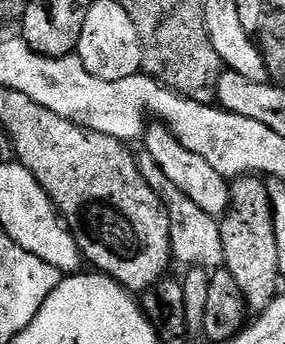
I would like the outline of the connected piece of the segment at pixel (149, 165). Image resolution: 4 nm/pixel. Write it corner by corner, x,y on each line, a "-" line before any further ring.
139,152
136,160
140,167
140,175
144,175
148,187
156,191
156,195
166,206
166,213
170,217
170,251
173,260
177,264
179,261
182,267
199,265
209,271
223,268
226,260
219,222
204,211
200,211
200,207
196,207
196,203
192,203
192,199
188,199
188,195
184,195
184,191
180,191
180,187
176,187
176,183
172,183
172,179
168,179
164,171
160,171
156,159
152,159
150,153

